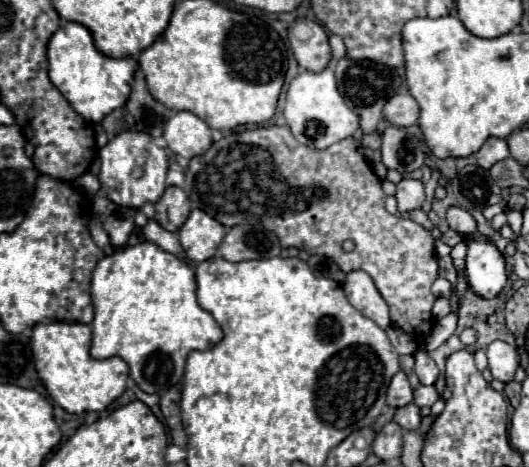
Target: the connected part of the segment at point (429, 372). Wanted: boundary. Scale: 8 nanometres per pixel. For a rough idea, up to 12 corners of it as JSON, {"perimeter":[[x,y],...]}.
{"perimeter":[[424,347],[416,353],[416,371],[422,385],[434,385],[438,367]]}

